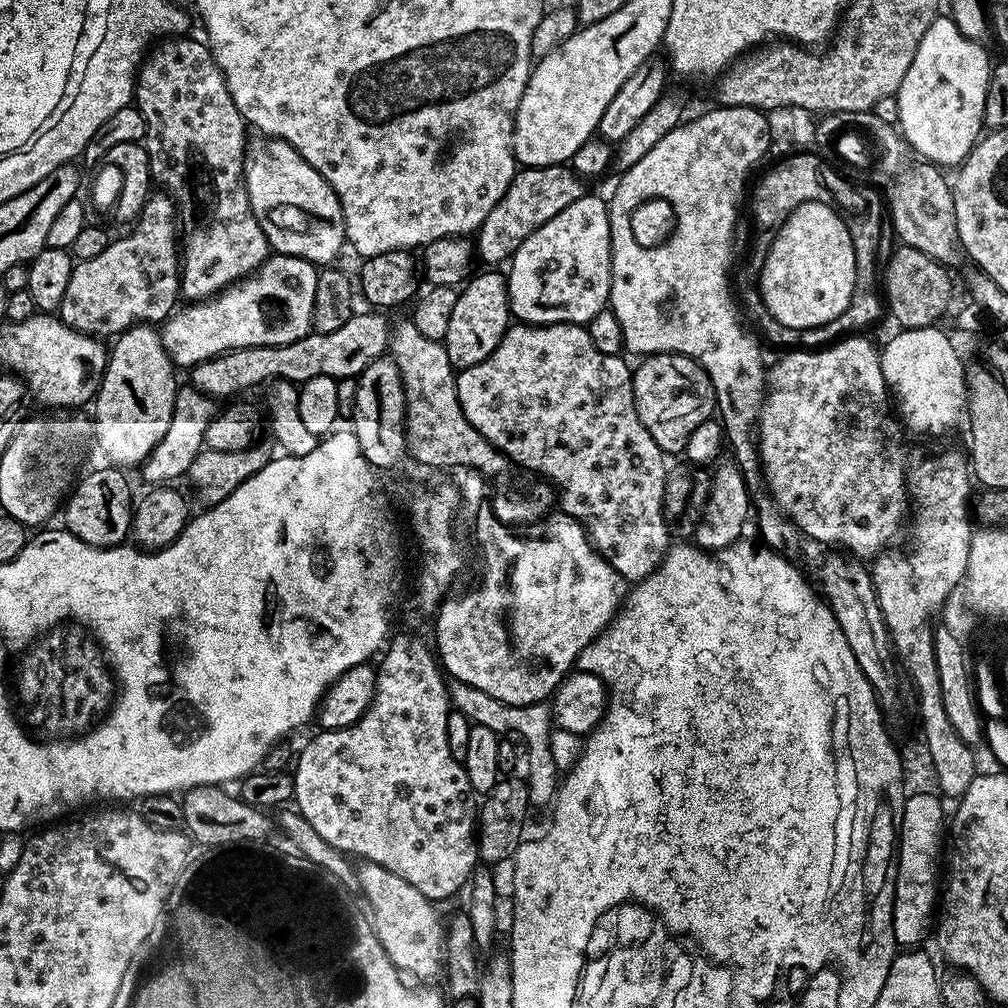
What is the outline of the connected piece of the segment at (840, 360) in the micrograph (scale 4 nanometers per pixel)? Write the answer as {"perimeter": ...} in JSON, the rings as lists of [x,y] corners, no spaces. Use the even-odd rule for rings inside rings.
{"perimeter":[[[853,334],[847,338],[841,339],[839,342],[833,343],[831,346],[821,347],[819,350],[792,350],[789,356],[784,356],[776,365],[771,365],[770,371],[766,376],[766,391],[764,394],[764,405],[760,411],[760,422],[758,425],[758,443],[760,445],[760,465],[764,467],[764,483],[767,491],[770,493],[773,500],[775,500],[780,511],[800,529],[801,533],[805,537],[808,536],[812,540],[817,540],[820,544],[837,544],[837,549],[843,550],[845,553],[851,554],[856,558],[875,558],[880,555],[881,552],[885,551],[889,547],[888,544],[896,535],[900,532],[900,527],[905,527],[906,517],[910,512],[910,497],[908,495],[908,474],[906,471],[906,463],[904,464],[904,440],[900,437],[900,430],[902,431],[902,424],[895,415],[888,416],[888,398],[890,399],[890,389],[887,381],[883,378],[882,366],[880,365],[881,349],[872,345],[870,341],[863,340],[863,335]]]}

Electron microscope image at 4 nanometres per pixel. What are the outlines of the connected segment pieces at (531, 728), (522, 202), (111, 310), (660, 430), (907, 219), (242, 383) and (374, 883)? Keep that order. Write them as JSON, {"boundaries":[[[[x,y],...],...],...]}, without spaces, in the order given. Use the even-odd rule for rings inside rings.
{"boundaries":[[[[453,681],[449,685],[449,701],[455,711],[466,714],[473,724],[486,726],[488,729],[494,730],[498,736],[505,735],[508,733],[506,731],[520,734],[525,744],[530,748],[530,757],[526,760],[526,774],[524,774],[529,805],[536,808],[536,806],[550,803],[556,792],[555,776],[558,775],[551,747],[551,734],[554,730],[551,705],[540,701],[537,704],[514,707],[512,704],[506,704],[492,698],[485,691],[478,690],[477,687],[460,681]]],[[[564,164],[537,168],[521,167],[510,182],[506,194],[502,194],[494,210],[486,214],[475,233],[474,247],[477,257],[481,261],[484,259],[488,266],[500,266],[500,263],[503,265],[511,261],[518,246],[522,246],[522,242],[526,242],[526,238],[530,238],[530,234],[534,234],[538,226],[550,222],[550,218],[554,218],[554,214],[562,214],[562,210],[566,210],[570,202],[578,202],[578,198],[585,196],[584,187],[585,181]]],[[[156,194],[149,195],[148,201],[144,204],[144,207],[140,209],[139,216],[135,217],[133,224],[136,225],[133,226],[132,232],[126,233],[121,240],[113,239],[106,246],[106,250],[102,250],[102,254],[98,254],[98,258],[79,261],[79,263],[73,267],[66,295],[62,297],[62,306],[58,309],[59,319],[63,320],[66,326],[70,326],[79,332],[84,332],[88,336],[112,338],[124,332],[127,328],[133,328],[136,324],[147,324],[149,326],[159,325],[161,322],[167,320],[173,312],[177,311],[178,303],[176,304],[176,296],[178,300],[178,297],[181,295],[180,261],[182,259],[181,253],[178,251],[178,217],[176,215],[176,205],[173,204],[172,199],[166,194],[159,195],[160,196],[156,196]]],[[[659,352],[645,356],[635,365],[632,374],[634,406],[642,426],[650,430],[650,438],[658,442],[665,454],[683,453],[690,434],[713,415],[716,395],[707,372],[696,361],[677,352]]],[[[924,162],[919,166],[920,176],[899,175],[891,181],[893,184],[888,198],[886,194],[886,208],[889,213],[892,211],[892,231],[895,239],[905,247],[918,249],[943,266],[954,268],[960,260],[963,261],[964,251],[954,214],[953,185],[937,165]]],[[[376,310],[364,311],[368,312],[357,311],[350,322],[345,322],[339,330],[330,330],[330,334],[313,330],[289,344],[239,348],[195,364],[190,369],[191,387],[198,389],[203,396],[236,398],[239,392],[247,388],[256,388],[259,384],[267,385],[269,382],[287,382],[299,386],[310,378],[323,376],[332,376],[337,382],[359,377],[366,366],[370,366],[370,362],[389,351],[390,323],[384,317],[387,315]]],[[[361,863],[356,868],[356,874],[360,883],[359,895],[364,895],[363,903],[370,913],[376,936],[382,942],[392,965],[409,977],[412,975],[424,980],[420,982],[432,982],[436,975],[439,977],[444,966],[446,928],[442,920],[440,924],[437,905],[410,886],[406,878],[398,878],[398,874],[377,864]]]]}

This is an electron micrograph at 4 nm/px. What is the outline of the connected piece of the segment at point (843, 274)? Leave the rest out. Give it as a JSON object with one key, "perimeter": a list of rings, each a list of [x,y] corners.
{"perimeter":[[[807,201],[798,206],[780,230],[766,254],[759,278],[759,291],[766,310],[787,328],[817,328],[838,318],[851,304],[855,288],[855,252],[850,230],[831,203]]]}

